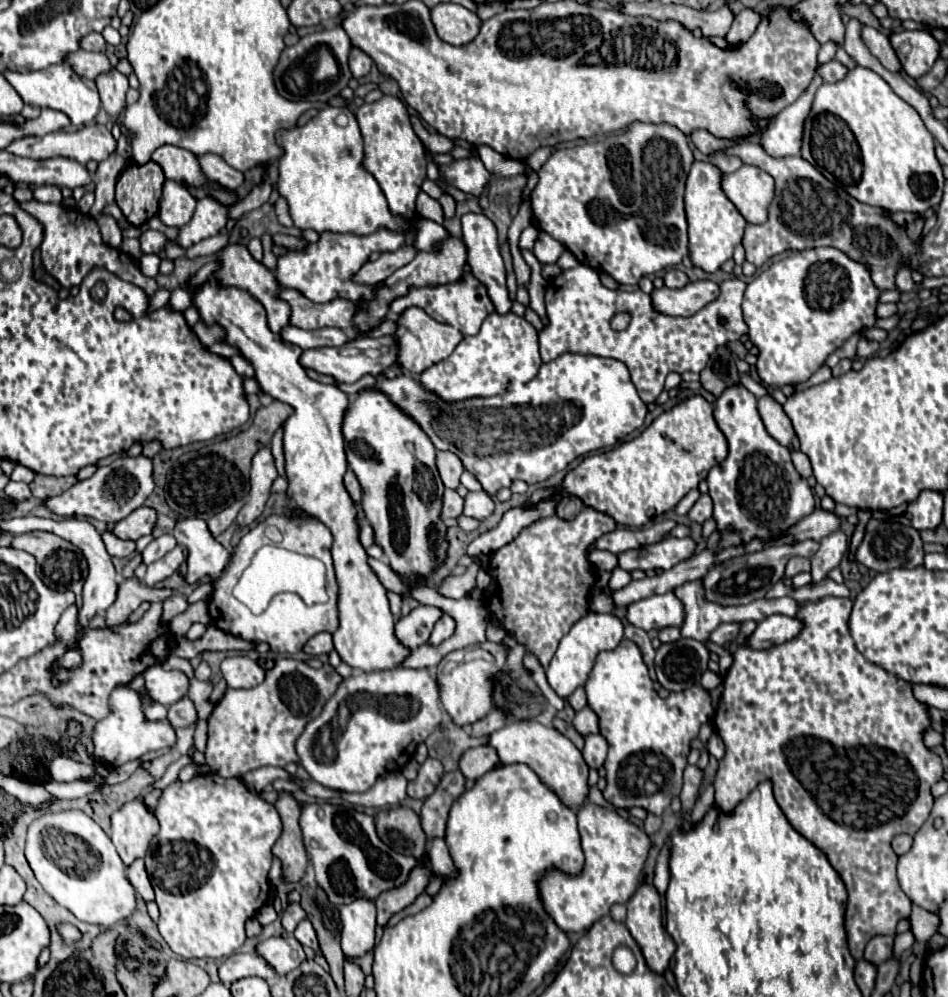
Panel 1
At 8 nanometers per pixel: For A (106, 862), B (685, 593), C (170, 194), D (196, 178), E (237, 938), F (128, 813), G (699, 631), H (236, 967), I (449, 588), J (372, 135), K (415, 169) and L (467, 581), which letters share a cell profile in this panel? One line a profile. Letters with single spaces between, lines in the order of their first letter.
A
B G
C
D
E
F
H
I L
J K

